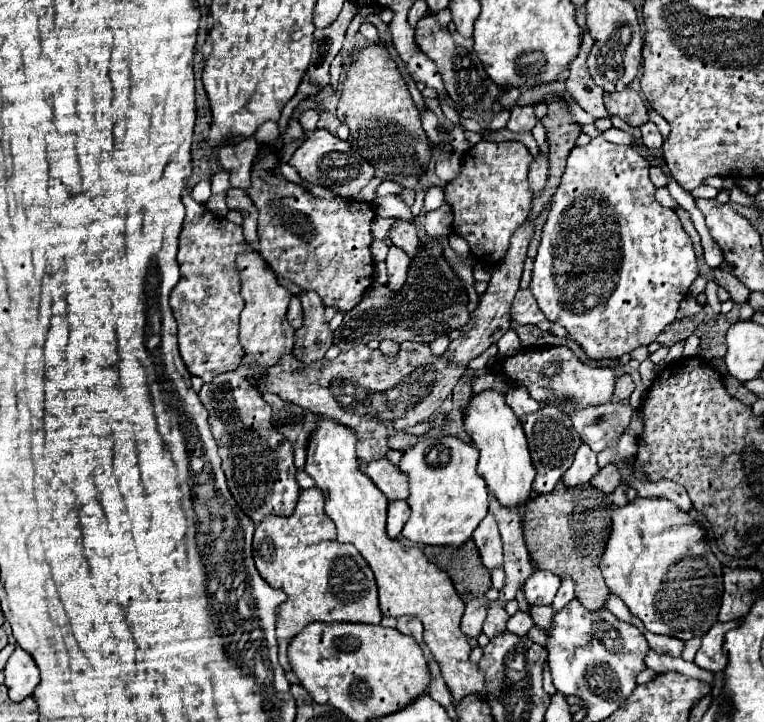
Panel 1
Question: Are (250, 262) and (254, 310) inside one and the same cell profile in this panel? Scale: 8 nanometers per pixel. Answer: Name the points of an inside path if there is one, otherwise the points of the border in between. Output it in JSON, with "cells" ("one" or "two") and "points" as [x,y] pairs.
{"cells":"one","points":[[258,306]]}

